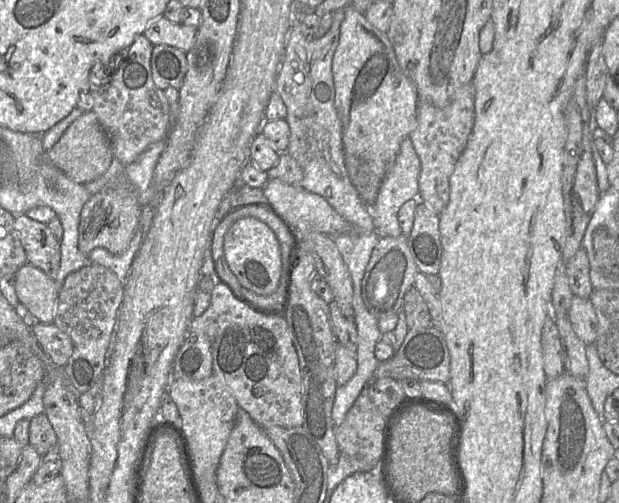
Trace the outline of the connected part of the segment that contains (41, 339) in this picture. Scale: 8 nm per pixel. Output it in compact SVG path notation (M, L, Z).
M53 322L34 324L31 331L39 346L53 363L63 368L73 353L71 338Z

